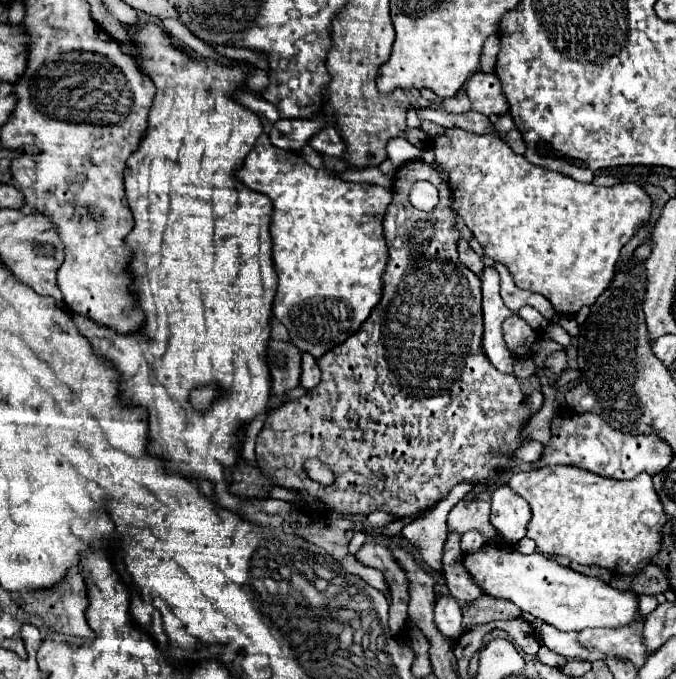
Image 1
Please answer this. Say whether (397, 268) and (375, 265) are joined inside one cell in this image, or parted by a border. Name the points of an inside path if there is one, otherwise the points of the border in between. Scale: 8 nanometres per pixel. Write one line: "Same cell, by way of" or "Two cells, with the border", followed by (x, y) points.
Two cells, with the border (367, 319), (379, 303), (379, 300), (381, 300), (383, 274), (389, 263), (388, 246), (383, 228), (383, 220), (387, 212)

